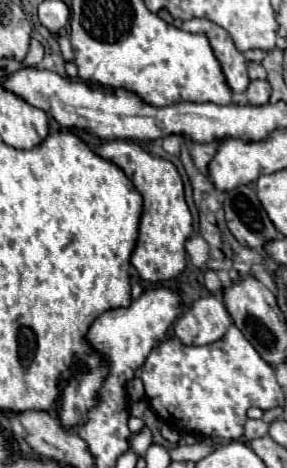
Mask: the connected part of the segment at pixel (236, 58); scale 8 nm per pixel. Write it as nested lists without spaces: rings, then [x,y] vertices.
[[[190,19],[184,21],[182,25],[184,31],[188,33],[202,33],[208,37],[212,51],[216,55],[216,59],[220,61],[220,67],[224,71],[226,83],[232,89],[232,93],[242,93],[246,91],[250,79],[246,73],[246,59],[244,55],[234,47],[234,41],[230,37],[230,33],[222,27],[218,27],[216,23],[208,21],[208,19]]]

